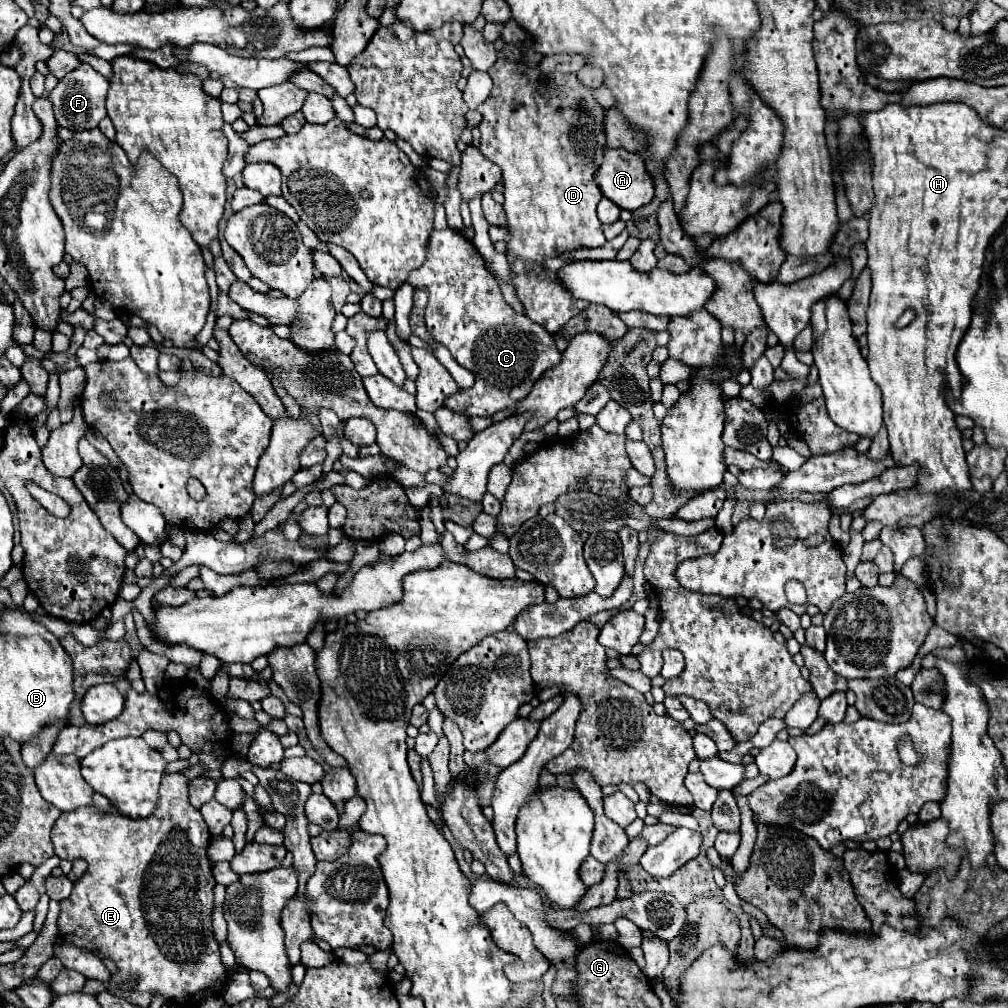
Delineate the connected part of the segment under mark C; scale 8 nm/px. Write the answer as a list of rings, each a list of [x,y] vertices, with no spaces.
[[[433,231],[429,253],[423,267],[411,271],[407,279],[413,287],[425,287],[429,293],[429,303],[425,307],[425,323],[429,335],[443,343],[455,357],[455,361],[475,375],[475,385],[461,389],[457,395],[445,399],[445,407],[469,417],[493,417],[497,411],[513,405],[515,401],[529,395],[533,383],[551,367],[561,363],[561,353],[555,347],[553,337],[545,327],[533,323],[529,317],[517,313],[501,295],[499,285],[485,267],[483,257],[459,231]]]

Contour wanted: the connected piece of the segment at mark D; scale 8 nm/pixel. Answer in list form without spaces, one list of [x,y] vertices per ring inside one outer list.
[[[505,45],[497,53],[497,61],[487,73],[493,79],[493,89],[487,101],[477,107],[477,111],[483,115],[479,125],[479,149],[487,159],[503,169],[503,207],[507,213],[507,227],[511,231],[511,239],[507,241],[507,255],[511,261],[543,261],[547,257],[557,257],[579,247],[603,247],[607,239],[595,213],[595,207],[603,195],[595,181],[595,167],[603,163],[605,155],[605,107],[595,101],[595,89],[585,87],[575,73],[561,71],[551,75],[559,77],[559,89],[543,87],[541,69],[527,67],[523,63],[523,53],[515,45]]]

